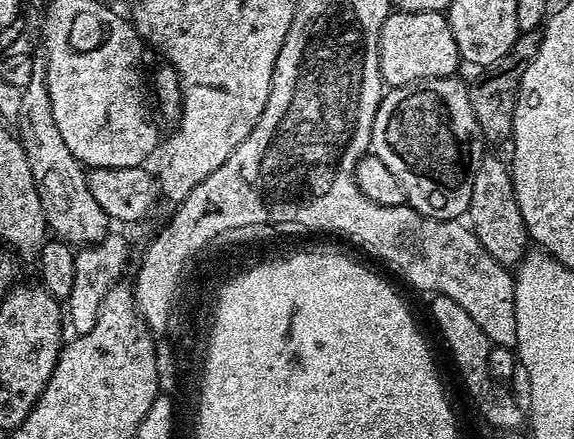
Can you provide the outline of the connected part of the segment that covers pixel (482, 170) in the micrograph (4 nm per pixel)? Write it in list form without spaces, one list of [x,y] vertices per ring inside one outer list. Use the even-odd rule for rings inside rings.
[[[492,153],[485,154],[484,158],[476,163],[474,173],[474,189],[470,189],[470,205],[466,212],[467,226],[478,237],[478,241],[494,257],[494,261],[505,265],[519,264],[529,246],[528,227],[522,221],[520,203],[514,193],[512,173],[507,162],[504,163]]]

